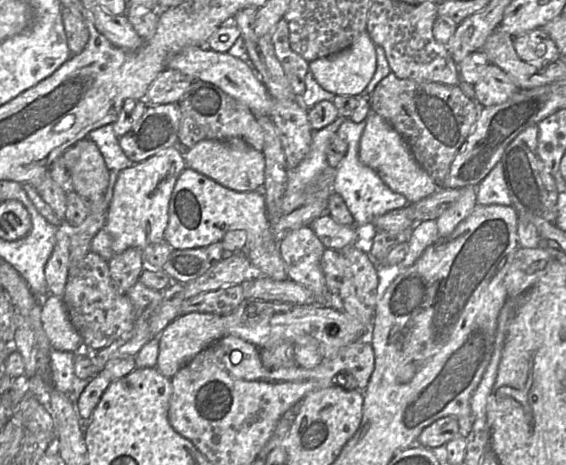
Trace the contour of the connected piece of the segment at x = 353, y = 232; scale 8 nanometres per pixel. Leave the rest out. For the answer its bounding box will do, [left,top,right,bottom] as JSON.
[310,213,358,251]

